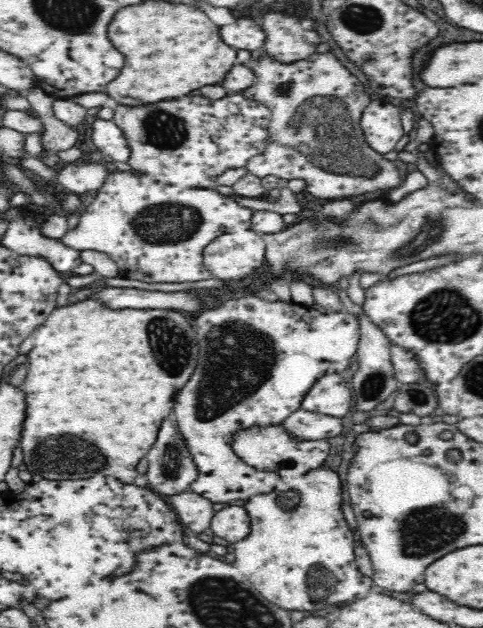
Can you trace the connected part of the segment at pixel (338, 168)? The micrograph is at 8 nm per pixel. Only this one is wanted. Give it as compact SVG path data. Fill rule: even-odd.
M263 51L257 60L251 61L249 67L256 74L256 83L252 87L244 89L243 96L259 101L272 110L266 151L248 161L246 168L250 174L259 178L267 175L287 180L302 178L306 180L304 195L316 197L321 202L362 195L362 193L370 193L376 189L391 191L402 187L404 179L400 177L394 162L369 147L359 126L361 113L372 101L372 98L368 93L364 93L366 88L360 87L360 81L354 75L350 75L348 69L332 51L316 52L302 61L292 63L292 65L282 65L277 61L272 61ZM282 84L288 84L288 88L290 88L288 93L277 91Z

